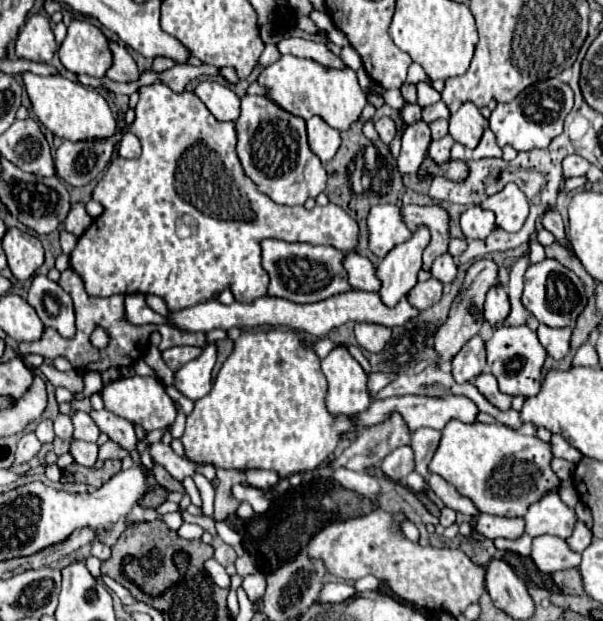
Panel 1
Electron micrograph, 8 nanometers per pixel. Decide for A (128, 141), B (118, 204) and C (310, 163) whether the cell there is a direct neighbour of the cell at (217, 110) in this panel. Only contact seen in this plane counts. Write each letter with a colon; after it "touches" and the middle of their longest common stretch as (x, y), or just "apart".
A: apart
B: touches (209, 110)
C: touches (239, 110)

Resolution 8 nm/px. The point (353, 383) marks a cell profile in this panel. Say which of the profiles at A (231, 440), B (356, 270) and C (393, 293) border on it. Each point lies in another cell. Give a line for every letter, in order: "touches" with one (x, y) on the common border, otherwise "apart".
A: touches (326, 394)
B: apart
C: apart

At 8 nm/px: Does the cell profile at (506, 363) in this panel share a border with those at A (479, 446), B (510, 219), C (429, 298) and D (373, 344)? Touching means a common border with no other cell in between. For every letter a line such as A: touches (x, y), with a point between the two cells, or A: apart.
A: apart
B: apart
C: apart
D: apart

